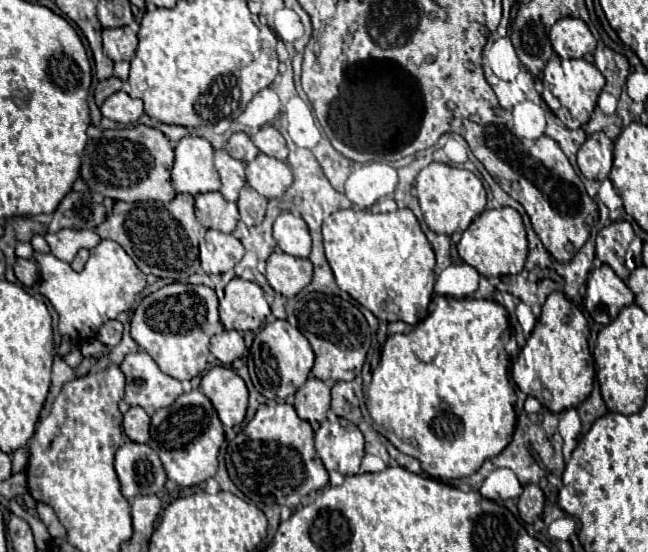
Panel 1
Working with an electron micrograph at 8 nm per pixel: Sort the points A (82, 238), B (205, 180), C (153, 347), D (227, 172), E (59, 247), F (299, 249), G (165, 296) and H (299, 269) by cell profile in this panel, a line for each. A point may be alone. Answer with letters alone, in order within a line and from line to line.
A E
B
C G
D
F
H

